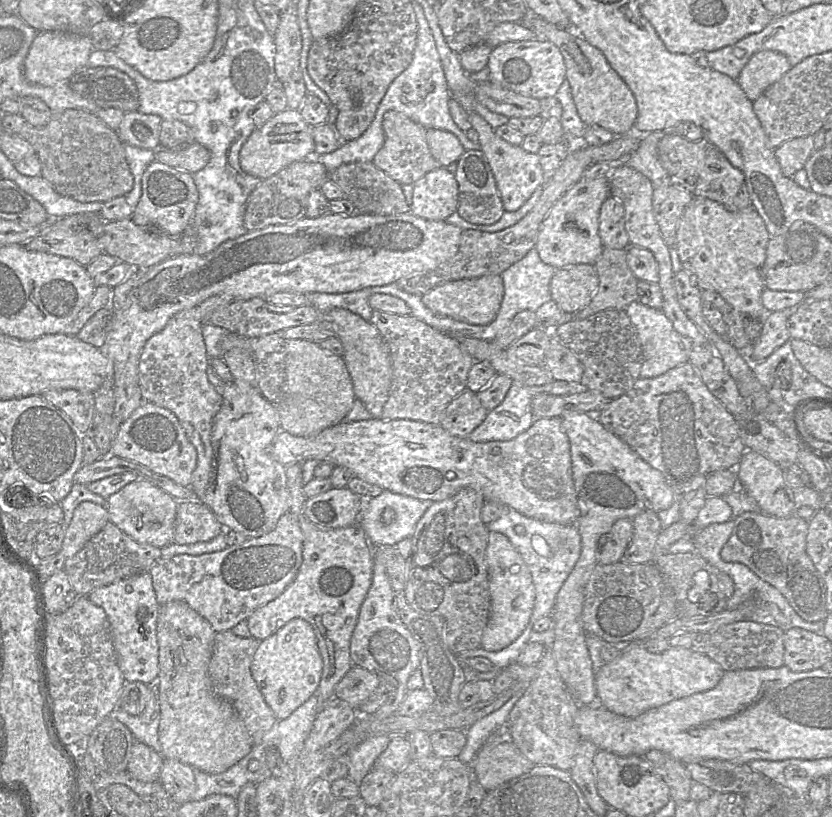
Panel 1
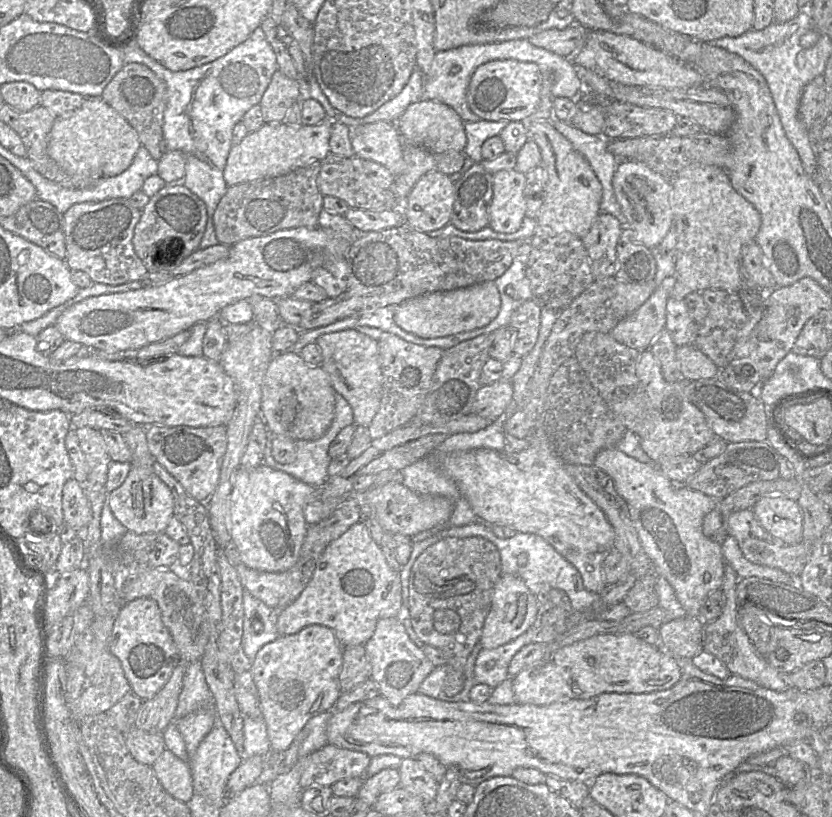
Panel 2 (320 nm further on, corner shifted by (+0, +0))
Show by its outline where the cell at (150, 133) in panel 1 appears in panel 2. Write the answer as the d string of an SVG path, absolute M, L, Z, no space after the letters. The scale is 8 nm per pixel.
M101 97L85 98L82 106L56 117L48 137L47 151L57 165L72 177L99 180L125 171L141 143L136 130Z

